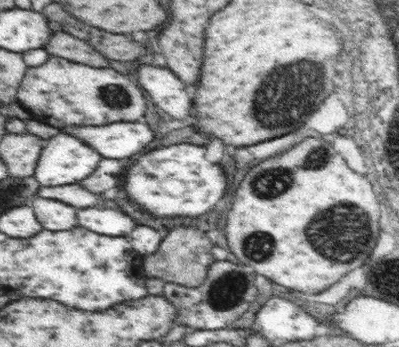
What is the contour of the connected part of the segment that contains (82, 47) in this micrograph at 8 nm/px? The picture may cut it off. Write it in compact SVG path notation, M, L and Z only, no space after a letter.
M54 33L46 51L52 56L64 57L76 63L86 63L92 67L108 67L108 60L98 51L94 51L88 43L68 35L68 33Z

